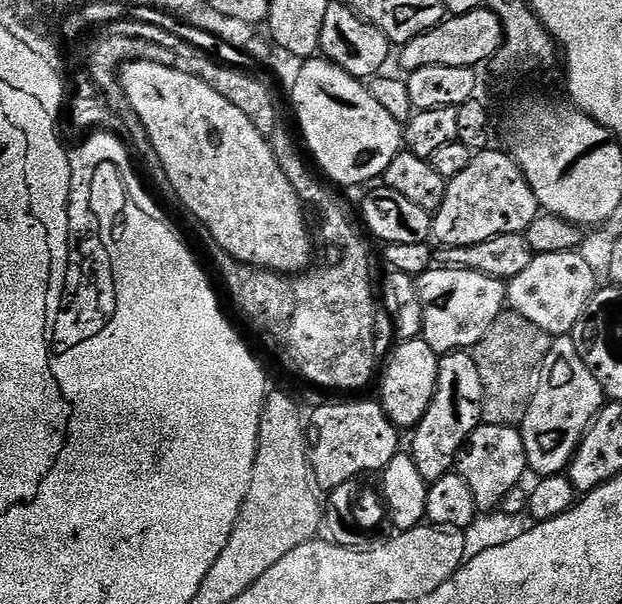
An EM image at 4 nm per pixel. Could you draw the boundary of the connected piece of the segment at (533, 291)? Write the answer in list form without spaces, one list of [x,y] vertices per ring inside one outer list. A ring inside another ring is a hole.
[[[581,251],[557,252],[556,254],[537,254],[521,274],[516,274],[506,285],[507,301],[513,311],[520,313],[528,321],[547,332],[553,338],[573,333],[582,322],[582,315],[588,302],[594,297],[600,287],[594,268],[581,256]]]

